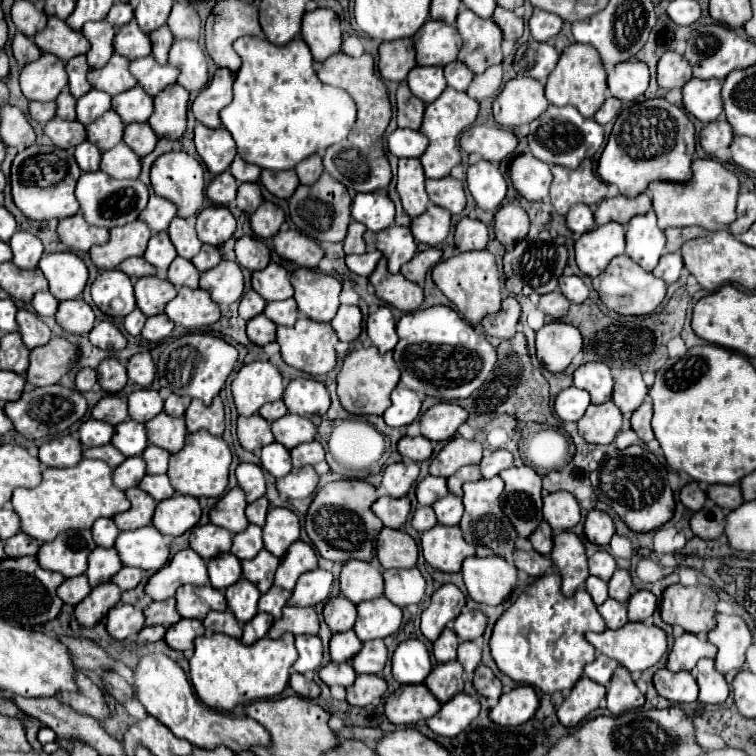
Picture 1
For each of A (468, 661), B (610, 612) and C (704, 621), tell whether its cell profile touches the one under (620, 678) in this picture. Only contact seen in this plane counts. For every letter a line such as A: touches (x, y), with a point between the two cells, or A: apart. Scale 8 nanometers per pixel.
A: apart
B: apart
C: apart

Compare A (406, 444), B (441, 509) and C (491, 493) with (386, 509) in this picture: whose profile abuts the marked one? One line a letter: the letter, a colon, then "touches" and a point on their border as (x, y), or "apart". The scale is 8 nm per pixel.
A: apart
B: apart
C: apart

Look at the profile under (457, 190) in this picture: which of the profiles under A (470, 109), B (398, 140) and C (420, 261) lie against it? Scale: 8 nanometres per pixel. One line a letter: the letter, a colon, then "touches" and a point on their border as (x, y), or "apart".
A: touches (440, 177)
B: apart
C: apart

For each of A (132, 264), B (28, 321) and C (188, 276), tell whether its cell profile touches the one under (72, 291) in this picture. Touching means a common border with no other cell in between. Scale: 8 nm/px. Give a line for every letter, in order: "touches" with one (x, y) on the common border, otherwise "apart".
A: apart
B: apart
C: apart

